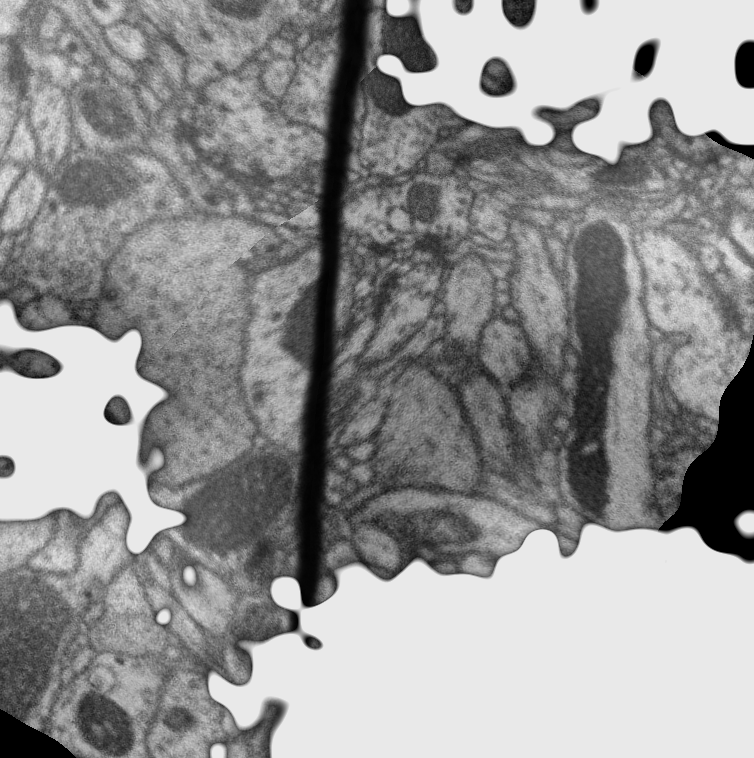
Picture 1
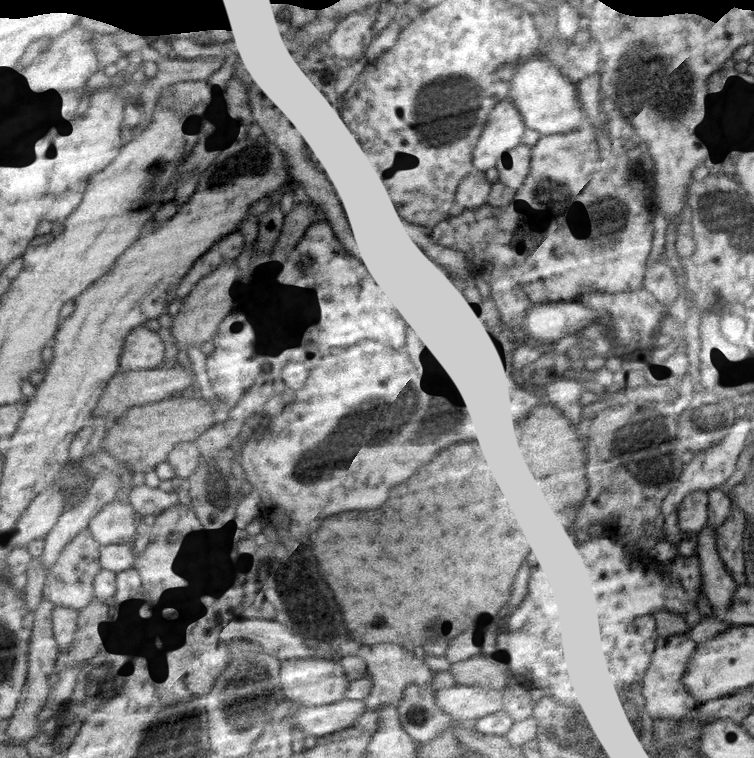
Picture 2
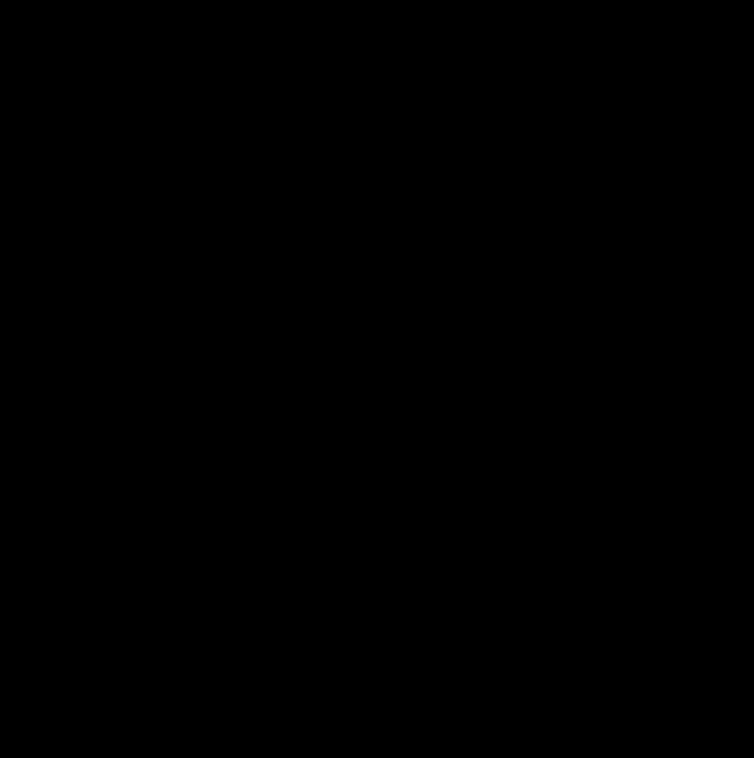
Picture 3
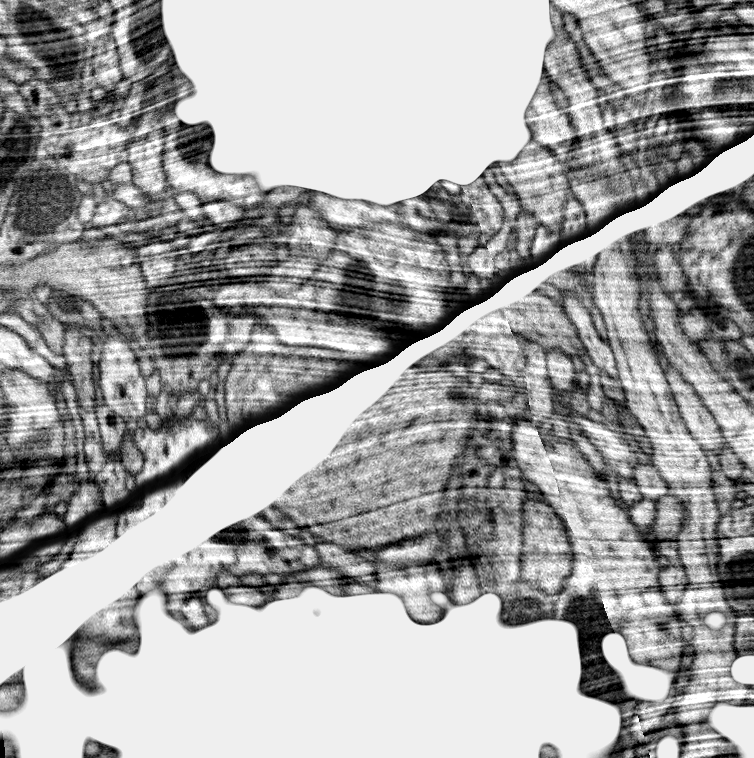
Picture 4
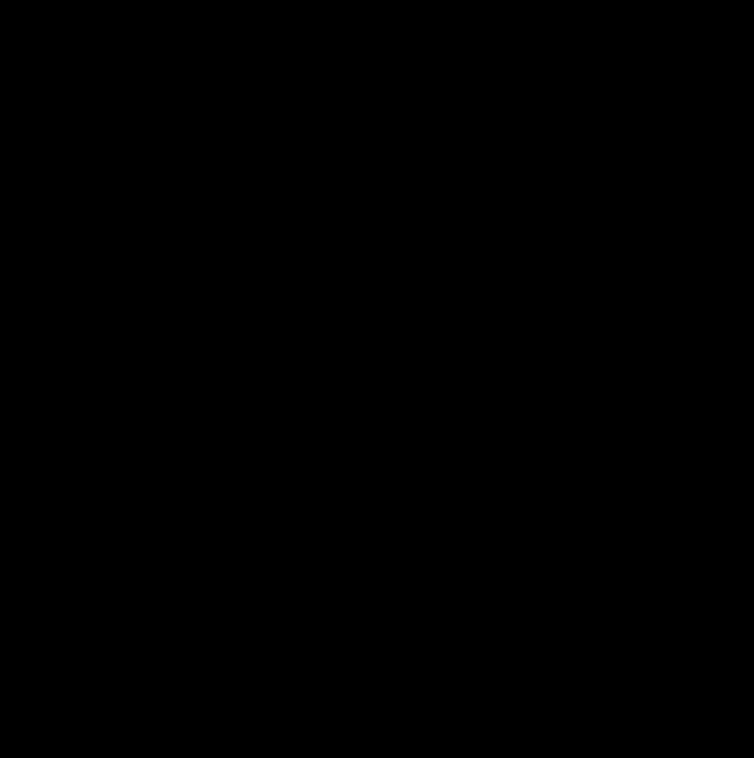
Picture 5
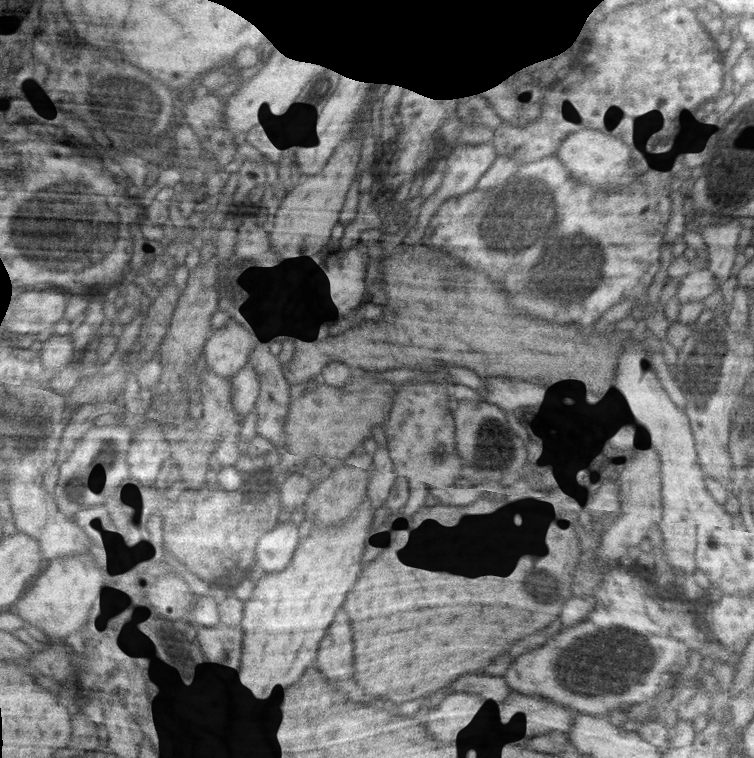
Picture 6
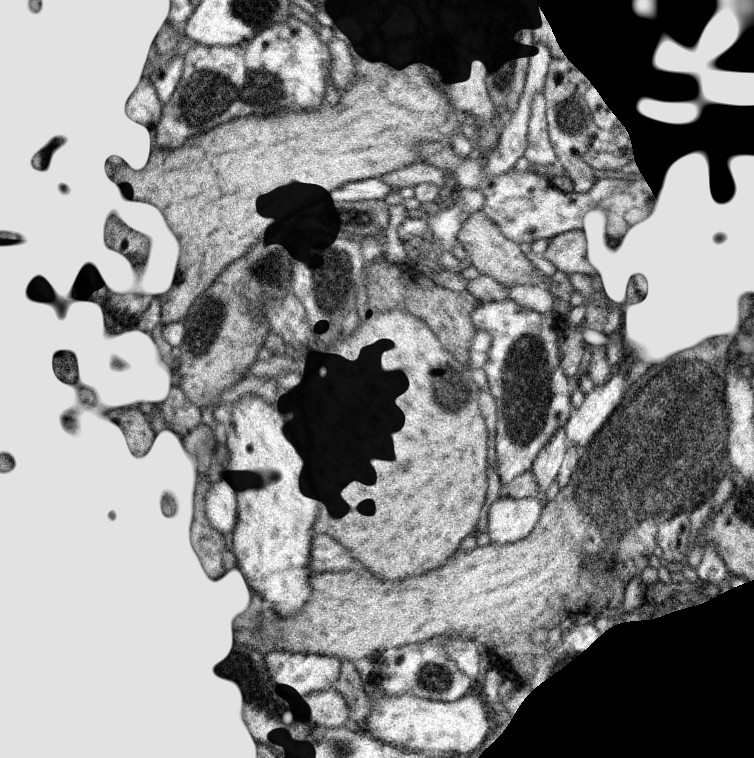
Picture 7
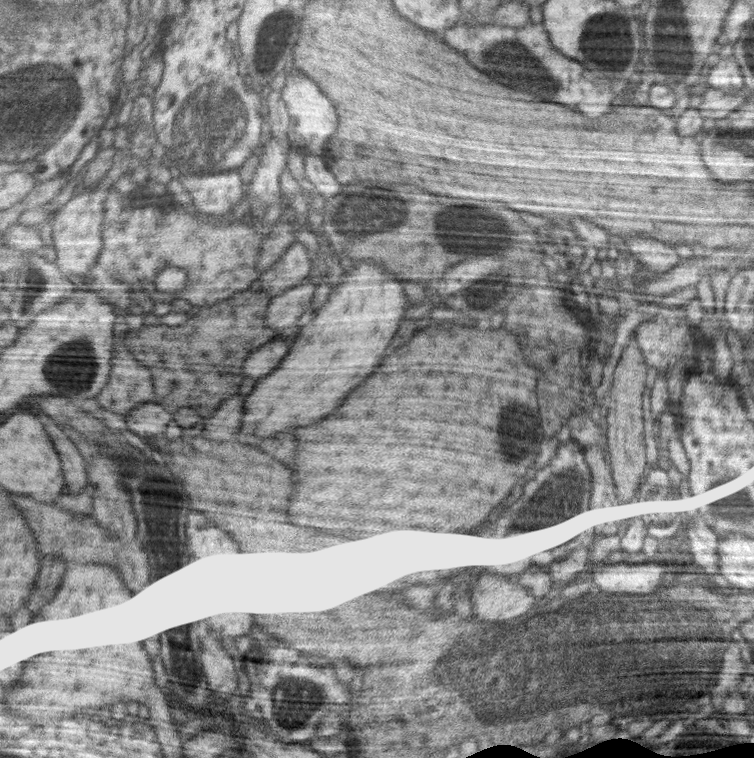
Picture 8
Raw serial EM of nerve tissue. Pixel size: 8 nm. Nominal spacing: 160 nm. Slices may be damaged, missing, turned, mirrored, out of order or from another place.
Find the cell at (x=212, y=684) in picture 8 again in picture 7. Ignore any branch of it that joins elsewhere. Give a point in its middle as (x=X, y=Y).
(x=327, y=707)

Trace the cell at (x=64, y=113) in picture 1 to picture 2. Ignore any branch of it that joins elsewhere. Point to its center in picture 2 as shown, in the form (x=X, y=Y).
(x=711, y=469)

